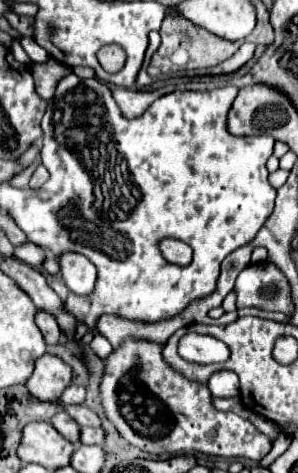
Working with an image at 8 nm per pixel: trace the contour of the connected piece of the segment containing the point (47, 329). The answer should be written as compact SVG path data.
M45 311L37 313L37 327L41 329L47 345L61 345L61 329Z

